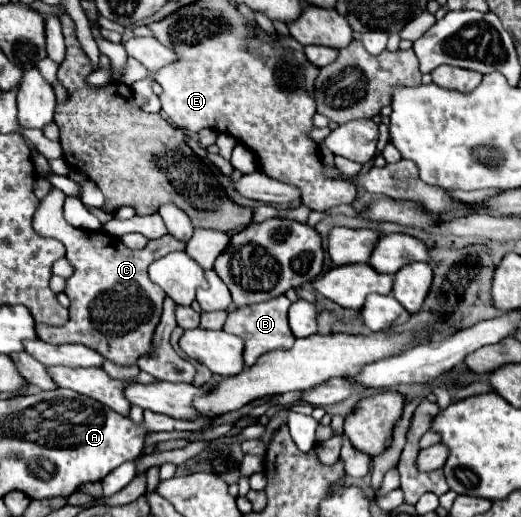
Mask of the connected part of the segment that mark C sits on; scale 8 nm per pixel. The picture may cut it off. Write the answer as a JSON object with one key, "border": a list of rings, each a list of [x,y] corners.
{"border":[[[52,188],[52,192],[40,200],[32,226],[40,236],[52,236],[66,246],[66,258],[74,268],[74,274],[66,278],[64,288],[64,294],[70,296],[70,320],[58,328],[38,324],[38,336],[50,344],[78,342],[100,352],[114,364],[132,366],[154,348],[152,336],[160,322],[162,302],[166,296],[162,288],[150,280],[148,266],[174,250],[184,250],[186,244],[166,234],[162,238],[148,240],[148,244],[140,250],[130,250],[116,236],[80,230],[68,224],[62,216],[64,198],[64,192]]]}

